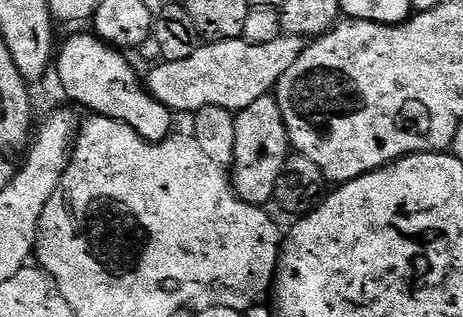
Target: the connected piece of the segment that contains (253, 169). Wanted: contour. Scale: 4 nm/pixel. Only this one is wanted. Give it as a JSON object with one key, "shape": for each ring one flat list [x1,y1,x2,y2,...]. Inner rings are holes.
{"shape":[[275,96,258,99,236,113,234,139,234,159,230,166,232,190,246,203,267,206,273,200,278,177,290,156,286,119,282,117,282,107,278,107]]}

